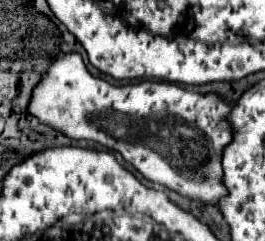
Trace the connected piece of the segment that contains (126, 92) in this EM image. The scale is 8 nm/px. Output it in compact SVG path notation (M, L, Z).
M69 52L53 60L53 64L41 74L39 84L35 84L35 88L31 90L31 104L27 106L27 112L29 116L35 116L41 124L47 124L49 128L55 128L57 132L73 140L91 140L119 152L125 162L129 162L149 182L161 184L183 198L199 200L207 206L219 206L219 200L227 196L227 188L223 188L223 168L219 160L223 156L223 148L227 148L227 144L233 140L233 128L229 122L229 114L233 108L235 102L229 102L215 92L197 94L167 82L145 80L139 84L111 86L109 82L91 76L85 70L81 56Z

